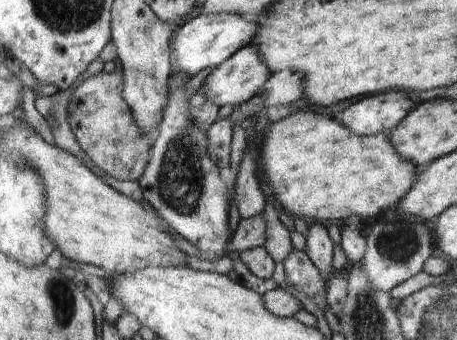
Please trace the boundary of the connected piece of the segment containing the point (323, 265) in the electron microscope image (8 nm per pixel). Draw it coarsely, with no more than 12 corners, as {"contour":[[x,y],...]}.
{"contour":[[309,222],[305,237],[289,234],[325,281],[334,271],[334,245],[326,227]]}

